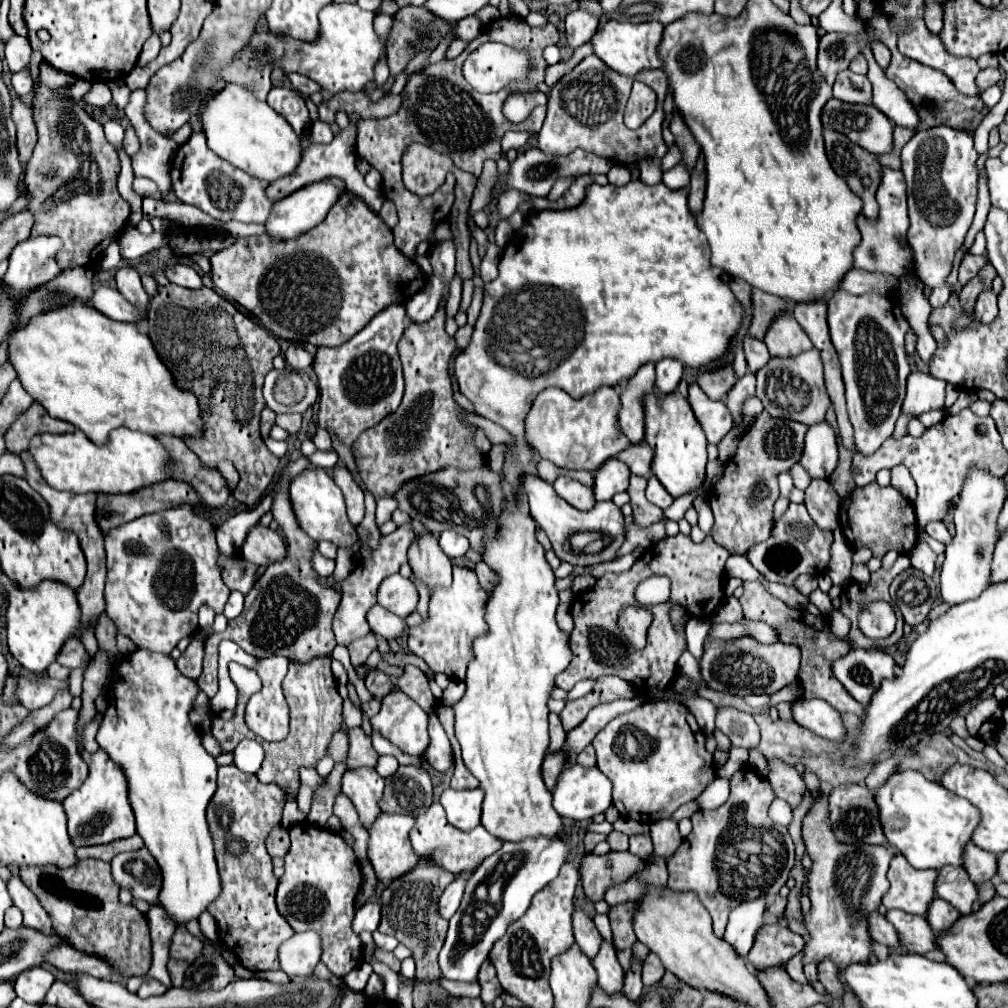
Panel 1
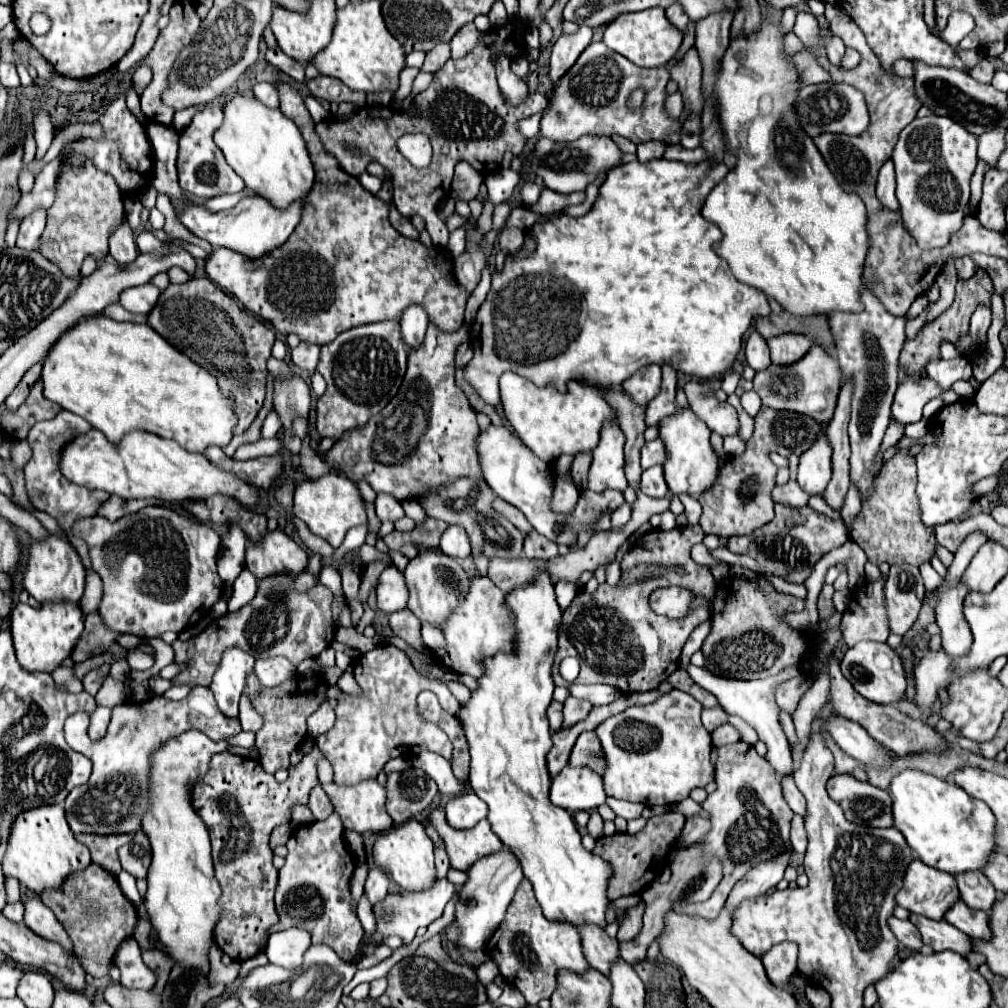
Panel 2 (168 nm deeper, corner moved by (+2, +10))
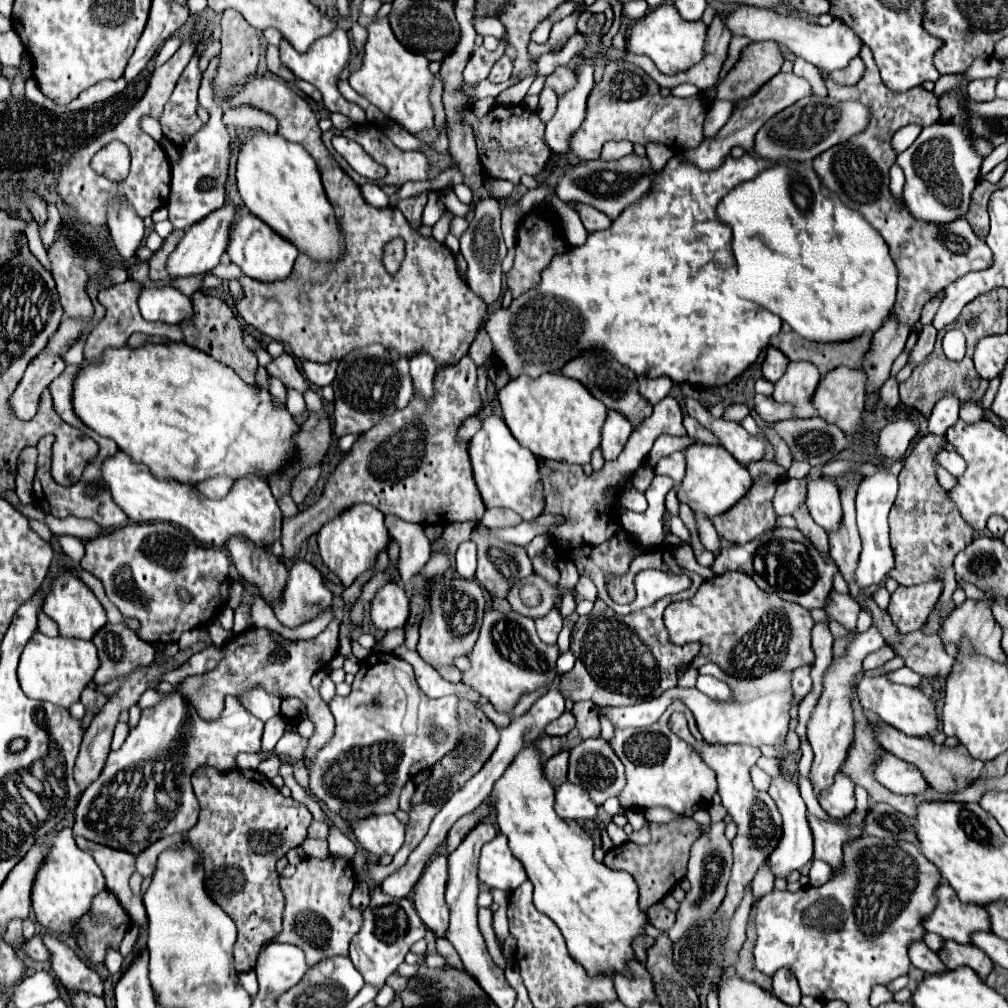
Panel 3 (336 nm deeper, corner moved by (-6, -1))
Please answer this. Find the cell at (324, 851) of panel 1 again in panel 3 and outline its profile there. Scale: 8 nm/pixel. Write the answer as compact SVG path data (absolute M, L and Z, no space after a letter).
M328 856L324 860L304 858L296 866L296 874L280 878L280 890L286 900L284 930L278 942L290 942L304 950L308 966L318 964L330 956L348 956L352 936L362 926L362 912L350 906L350 894L356 884L354 868L348 860Z

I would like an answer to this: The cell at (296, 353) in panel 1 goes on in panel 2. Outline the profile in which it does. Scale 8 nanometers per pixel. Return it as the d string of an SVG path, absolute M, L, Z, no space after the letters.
M300 341L300 345L290 351L290 355L292 355L292 363L296 367L306 369L306 371L314 371L314 367L318 363L318 357L320 357L320 347Z

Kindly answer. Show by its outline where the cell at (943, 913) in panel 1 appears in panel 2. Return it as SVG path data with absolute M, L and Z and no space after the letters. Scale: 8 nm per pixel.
M956 901L946 917L944 917L950 925L954 925L956 929L960 929L962 933L966 933L968 937L980 937L980 939L988 939L990 937L990 929L988 929L988 913L986 911L976 911L970 909L964 901Z

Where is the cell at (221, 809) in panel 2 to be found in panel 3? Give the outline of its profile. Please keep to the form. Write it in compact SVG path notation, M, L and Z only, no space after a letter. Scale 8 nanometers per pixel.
M202 766L192 776L192 788L200 802L200 818L198 824L188 832L192 848L202 856L204 866L204 886L208 896L216 900L216 904L230 914L238 928L238 940L234 944L234 962L238 972L248 972L256 964L256 956L266 942L272 942L282 932L282 910L284 910L284 896L278 886L278 872L276 862L286 856L288 850L300 846L306 840L306 830L312 822L312 814L304 804L292 797L284 797L272 782L256 772L256 770L232 770L232 772L218 772L210 766Z

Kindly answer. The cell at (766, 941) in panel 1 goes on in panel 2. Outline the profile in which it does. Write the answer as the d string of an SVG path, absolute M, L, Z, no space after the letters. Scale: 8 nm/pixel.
M784 941L774 945L770 951L766 951L760 957L766 969L766 975L774 985L778 987L788 985L790 977L796 973L796 955L798 955L796 945L792 941Z

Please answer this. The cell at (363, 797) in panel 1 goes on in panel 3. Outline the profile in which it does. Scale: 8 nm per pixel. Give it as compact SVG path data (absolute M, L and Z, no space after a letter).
M394 814L370 816L360 822L354 822L352 828L360 846L376 856L394 856L404 844L404 826L396 820Z

